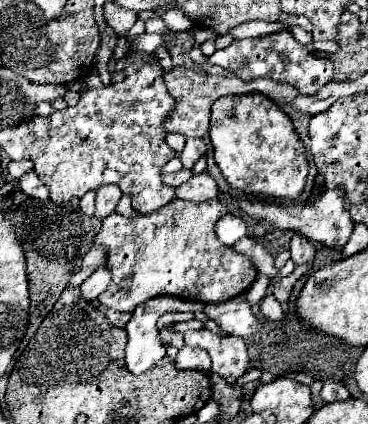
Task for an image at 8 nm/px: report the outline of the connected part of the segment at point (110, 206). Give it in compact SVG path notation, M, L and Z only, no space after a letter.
M101 185L97 187L95 197L95 217L103 219L105 215L111 215L115 211L115 205L121 197L121 189L117 185Z

